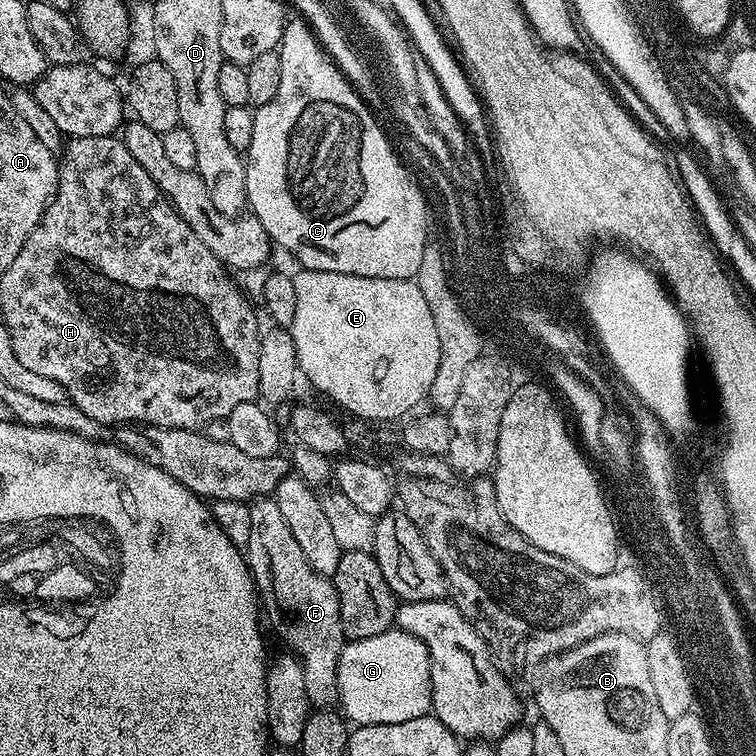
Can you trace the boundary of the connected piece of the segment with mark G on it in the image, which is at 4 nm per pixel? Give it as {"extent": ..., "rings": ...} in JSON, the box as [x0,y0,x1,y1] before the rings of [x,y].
{"extent":[336,626,432,726],"rings":[[[395,626],[365,640],[345,643],[338,662],[336,690],[343,715],[356,726],[397,724],[429,715],[432,683],[428,647],[414,634]]]}

